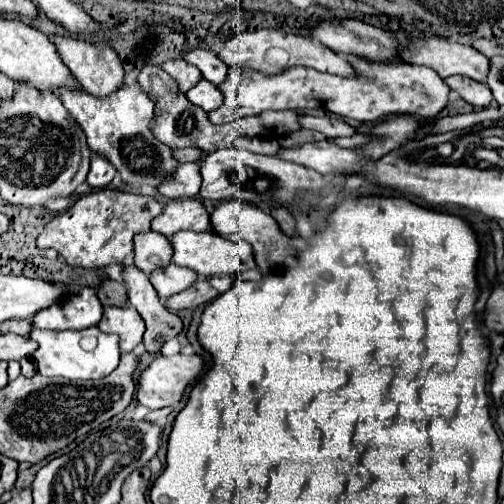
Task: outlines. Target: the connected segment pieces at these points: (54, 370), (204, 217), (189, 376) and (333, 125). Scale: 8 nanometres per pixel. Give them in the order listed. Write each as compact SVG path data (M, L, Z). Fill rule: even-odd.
M87 327L81 331L45 331L33 329L31 337L39 341L39 349L33 359L39 363L39 373L45 377L65 377L65 379L99 379L107 377L119 365L119 337L103 333L97 327Z
M173 199L167 201L159 217L151 221L151 229L171 237L175 231L209 231L209 213L199 199Z
M171 355L157 357L139 375L137 403L149 409L173 407L179 403L185 387L195 381L203 369L199 355Z
M303 115L299 117L299 125L303 129L313 129L313 131L321 131L325 137L351 137L355 133L353 127L349 127L343 121L337 119L329 119L329 117L313 117L313 115Z

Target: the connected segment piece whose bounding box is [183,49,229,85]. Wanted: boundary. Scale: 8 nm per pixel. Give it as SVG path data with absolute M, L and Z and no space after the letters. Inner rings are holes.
M191 49L183 55L183 59L191 65L195 65L203 79L211 81L213 85L221 85L225 79L227 79L227 65L223 65L219 61L219 57L213 53L213 51L207 51L207 49Z

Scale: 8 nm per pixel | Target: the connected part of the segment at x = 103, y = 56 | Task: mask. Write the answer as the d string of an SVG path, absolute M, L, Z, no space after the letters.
M55 35L53 43L57 47L59 57L63 59L63 63L69 67L71 75L79 81L79 85L89 93L93 93L95 97L105 97L107 93L113 93L115 89L119 89L119 85L123 85L123 63L117 57L115 49L105 47L105 45L97 45L89 39L81 39L81 37L71 37L71 35Z

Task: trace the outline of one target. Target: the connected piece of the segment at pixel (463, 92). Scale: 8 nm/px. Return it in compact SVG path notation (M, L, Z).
M459 75L447 77L445 83L447 83L453 91L457 91L457 93L459 93L469 105L473 105L473 107L489 107L491 101L493 101L493 95L491 95L491 91L487 89L485 83L471 81L471 79L459 77Z

